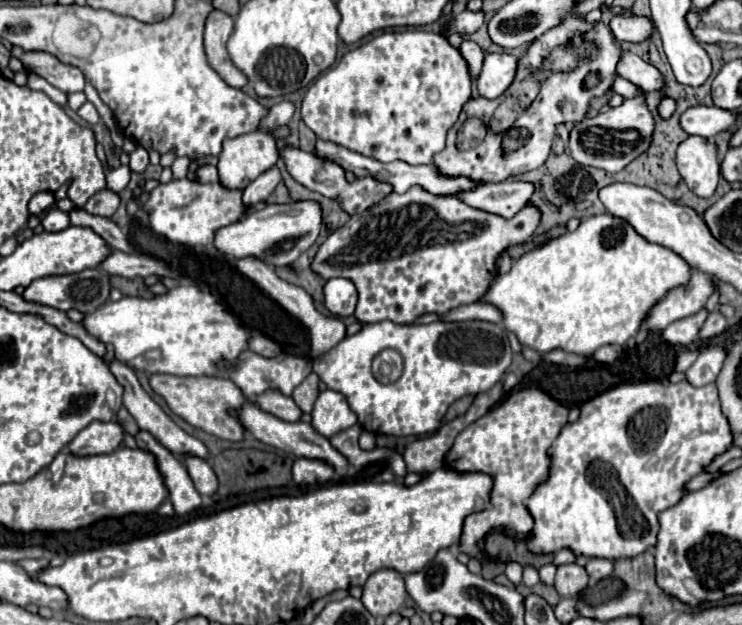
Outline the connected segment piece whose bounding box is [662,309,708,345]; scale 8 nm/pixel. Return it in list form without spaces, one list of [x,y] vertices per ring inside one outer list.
[[[702,309],[696,315],[690,315],[686,319],[674,321],[672,325],[668,325],[668,329],[662,331],[662,341],[668,345],[690,345],[698,339],[698,331],[702,327],[702,323],[706,321],[708,311]]]

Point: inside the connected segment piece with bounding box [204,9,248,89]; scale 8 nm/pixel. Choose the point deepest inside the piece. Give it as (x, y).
(219, 26)

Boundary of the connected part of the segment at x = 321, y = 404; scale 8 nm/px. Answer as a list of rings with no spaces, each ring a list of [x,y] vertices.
[[[322,391],[314,403],[312,411],[312,429],[324,437],[332,437],[338,431],[344,431],[356,423],[356,415],[348,409],[342,393]]]

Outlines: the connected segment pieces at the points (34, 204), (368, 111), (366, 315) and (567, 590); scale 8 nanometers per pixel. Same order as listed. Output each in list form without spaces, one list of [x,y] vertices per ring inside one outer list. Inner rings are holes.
[[[40,192],[34,195],[28,203],[28,209],[32,215],[40,215],[50,209],[55,203],[55,197],[50,192]]]
[[[400,31],[400,33],[382,33],[378,37],[374,37],[372,41],[356,47],[354,51],[346,53],[340,63],[336,67],[330,67],[326,73],[322,73],[314,83],[312,87],[308,89],[308,93],[304,95],[302,99],[302,107],[300,107],[300,113],[302,113],[302,121],[316,133],[316,137],[324,139],[324,141],[332,141],[332,143],[338,143],[346,149],[352,149],[356,153],[362,153],[366,157],[374,157],[378,161],[396,161],[396,159],[402,159],[402,161],[408,161],[412,165],[424,165],[424,163],[432,163],[432,157],[444,149],[446,145],[446,133],[448,129],[454,127],[454,123],[458,121],[458,115],[464,107],[464,103],[470,99],[470,93],[472,93],[472,77],[470,77],[470,71],[468,71],[468,63],[466,59],[462,57],[462,53],[452,47],[448,43],[446,37],[438,35],[438,33],[426,33],[426,31]]]
[[[410,189],[402,195],[390,193],[380,205],[352,215],[344,227],[328,235],[312,261],[312,269],[324,279],[344,277],[356,285],[360,297],[354,317],[360,323],[388,319],[406,325],[424,313],[446,313],[448,309],[476,303],[486,293],[492,277],[496,277],[498,255],[510,245],[526,243],[538,223],[540,217],[536,217],[536,209],[528,207],[520,209],[510,221],[504,221],[492,213],[472,209],[450,195],[432,195],[424,193],[424,189]]]
[[[576,563],[560,565],[556,571],[556,591],[566,597],[576,597],[584,587],[588,585],[588,573],[584,573],[584,567]]]

